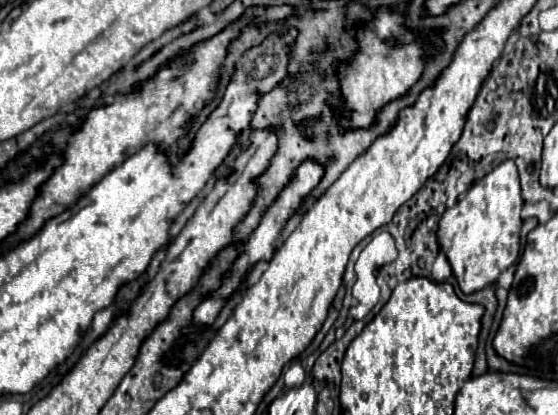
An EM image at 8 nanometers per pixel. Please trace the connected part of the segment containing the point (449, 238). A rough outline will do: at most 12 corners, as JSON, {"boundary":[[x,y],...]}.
{"boundary":[[513,160],[477,180],[437,228],[463,294],[519,258]]}

